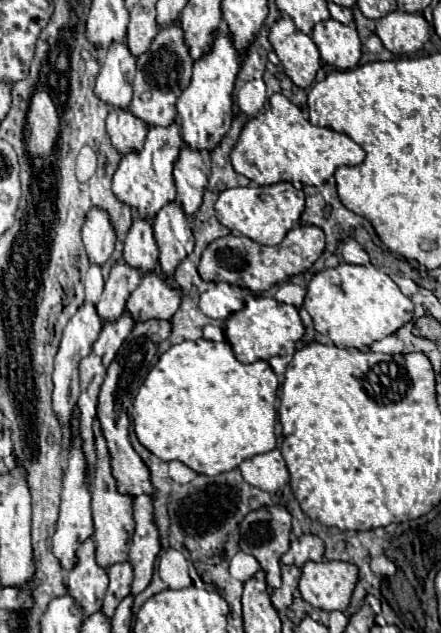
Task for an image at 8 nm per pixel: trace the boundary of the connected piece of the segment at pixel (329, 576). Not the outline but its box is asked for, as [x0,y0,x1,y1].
[300,561,358,611]

